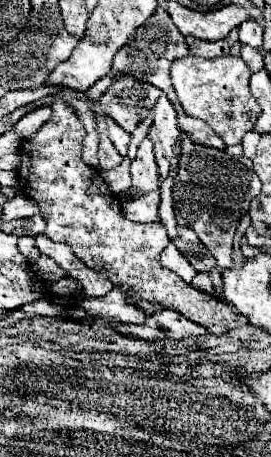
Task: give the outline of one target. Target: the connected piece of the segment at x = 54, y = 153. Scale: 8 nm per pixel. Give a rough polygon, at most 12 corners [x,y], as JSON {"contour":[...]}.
{"contour":[[72,109],[22,141],[18,185],[44,235],[132,303],[208,333],[246,325],[160,265],[164,225],[124,219],[82,161]]}

